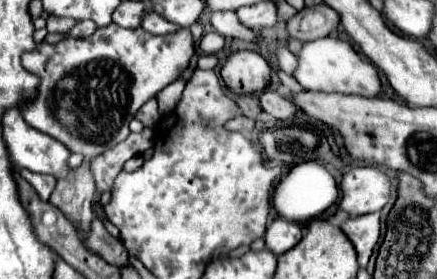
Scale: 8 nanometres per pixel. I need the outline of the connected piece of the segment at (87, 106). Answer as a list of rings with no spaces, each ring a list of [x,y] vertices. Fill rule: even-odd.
[[[111,22],[107,28],[99,28],[89,38],[65,38],[57,44],[41,42],[37,44],[35,52],[23,54],[21,64],[27,68],[27,72],[35,72],[35,76],[39,76],[39,92],[35,100],[31,100],[31,104],[27,104],[27,108],[23,108],[21,112],[25,122],[39,132],[53,136],[55,140],[71,148],[71,152],[83,156],[81,166],[73,168],[67,180],[57,180],[57,186],[49,198],[49,202],[57,206],[77,226],[77,230],[87,232],[93,220],[91,200],[95,196],[95,180],[91,176],[91,160],[95,160],[95,156],[101,156],[107,148],[113,148],[129,136],[129,122],[133,120],[135,112],[147,100],[155,98],[157,92],[161,92],[167,84],[181,76],[181,72],[189,66],[193,52],[193,38],[191,32],[185,28],[175,34],[155,36],[143,34],[143,28],[119,28]]]

